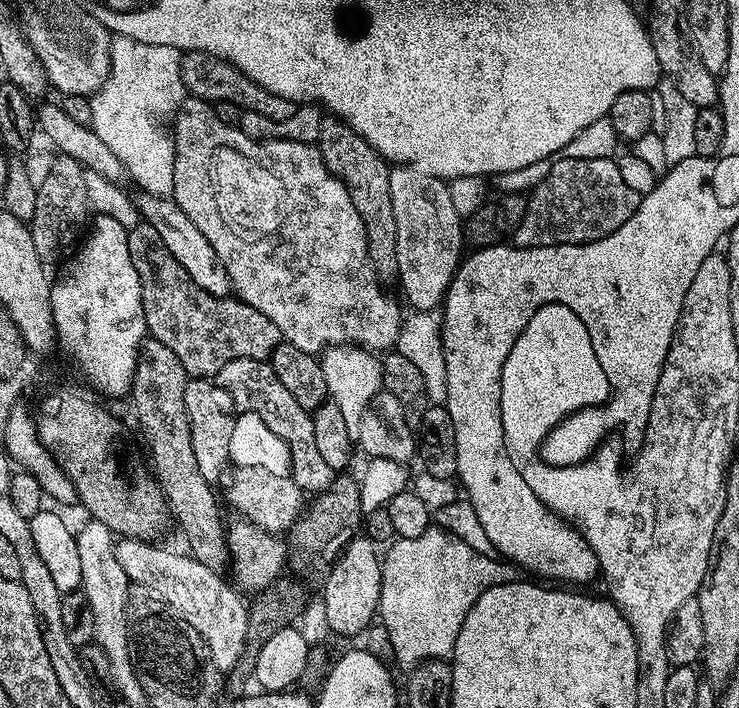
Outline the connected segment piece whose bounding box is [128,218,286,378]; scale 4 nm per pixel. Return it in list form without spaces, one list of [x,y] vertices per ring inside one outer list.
[[[137,219],[128,229],[128,237],[151,339],[170,346],[170,350],[182,358],[189,377],[216,378],[222,366],[240,356],[265,361],[275,357],[286,337],[282,326],[278,326],[262,306],[233,291],[226,294],[209,291],[169,251],[160,231],[147,220]]]

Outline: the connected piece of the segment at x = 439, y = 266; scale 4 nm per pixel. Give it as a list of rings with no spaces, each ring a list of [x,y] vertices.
[[[393,167],[388,173],[388,199],[392,202],[400,296],[408,299],[413,309],[436,308],[457,271],[456,256],[461,255],[456,229],[458,218],[450,208],[444,180],[418,170]]]

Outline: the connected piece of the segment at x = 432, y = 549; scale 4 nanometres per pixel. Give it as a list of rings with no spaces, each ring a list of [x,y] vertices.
[[[425,526],[403,537],[399,543],[392,556],[392,577],[380,600],[380,612],[384,615],[382,624],[388,628],[395,651],[405,658],[413,658],[424,652],[443,653],[451,645],[458,622],[462,622],[462,614],[466,614],[466,606],[470,606],[472,599],[495,580],[510,580],[514,576],[514,569],[507,560],[496,553],[477,551],[465,539],[444,528]]]

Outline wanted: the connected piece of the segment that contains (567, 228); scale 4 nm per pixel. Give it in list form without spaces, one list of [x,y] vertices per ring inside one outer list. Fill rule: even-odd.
[[[615,155],[610,157],[566,157],[564,159],[557,159],[550,169],[550,174],[543,176],[543,179],[539,179],[534,186],[530,186],[519,201],[520,213],[518,214],[518,222],[514,226],[514,230],[510,237],[511,243],[517,248],[537,248],[538,246],[550,246],[551,244],[581,244],[582,242],[590,242],[594,238],[606,234],[606,230],[618,226],[618,222],[622,222],[627,218],[634,210],[634,206],[638,203],[640,197],[641,193],[636,192],[634,186],[630,186],[630,182],[626,182],[626,178],[622,178],[620,162]]]

